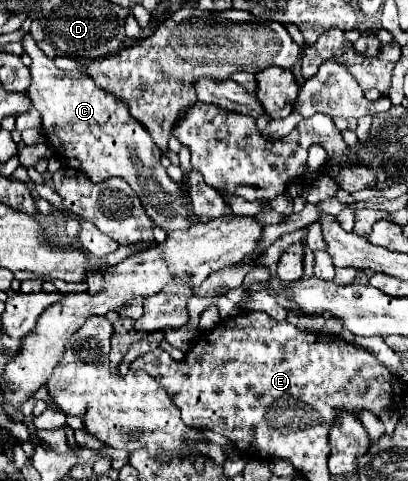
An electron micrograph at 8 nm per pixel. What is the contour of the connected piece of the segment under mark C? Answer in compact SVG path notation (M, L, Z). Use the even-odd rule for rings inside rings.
M30 35L22 39L22 45L32 59L32 83L26 93L34 101L34 109L40 111L42 131L46 133L50 145L54 145L56 153L66 159L78 159L80 171L94 183L106 181L108 177L122 177L136 191L154 225L162 227L166 233L172 233L174 229L188 229L198 223L198 217L188 211L180 193L182 185L164 175L166 171L158 165L162 153L158 153L158 147L154 145L150 133L146 133L144 125L130 115L128 105L94 85L94 81L90 81L84 73L58 69L54 61L38 49Z

